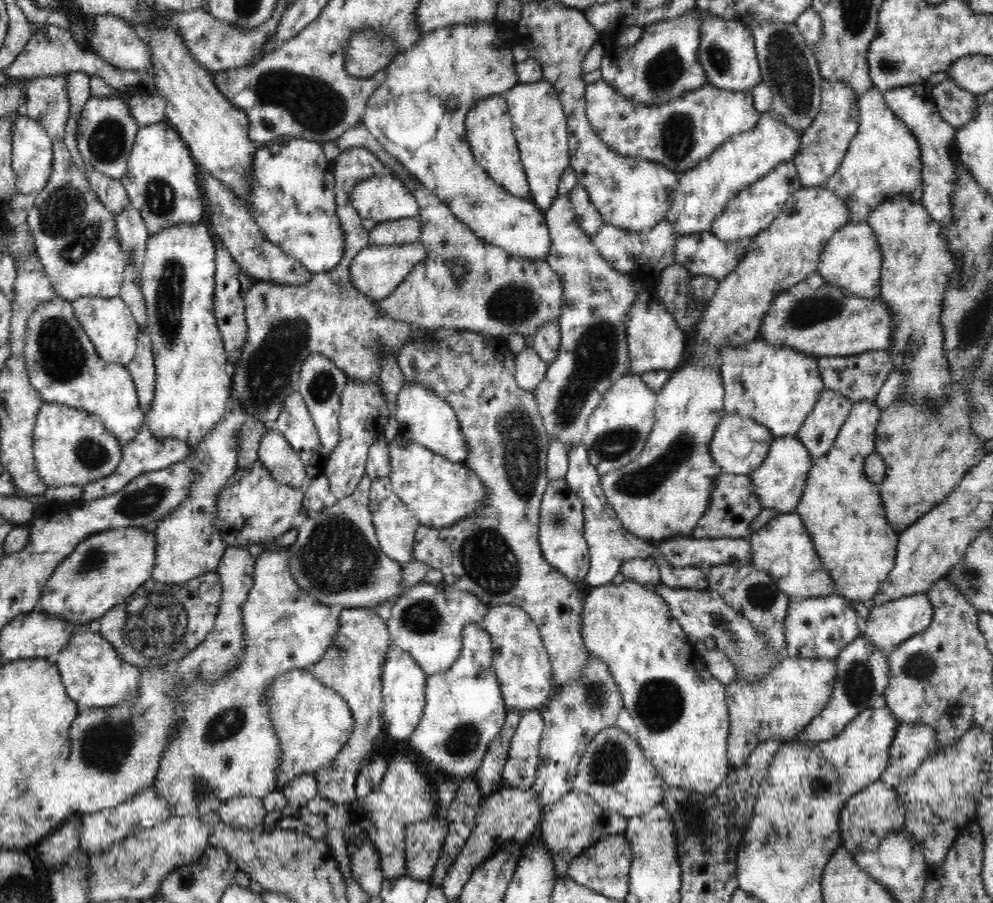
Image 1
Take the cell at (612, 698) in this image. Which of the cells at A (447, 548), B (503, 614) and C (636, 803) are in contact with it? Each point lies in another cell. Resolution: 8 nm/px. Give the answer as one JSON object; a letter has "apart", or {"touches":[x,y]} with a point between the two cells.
{"A":{"touches":[578,675]},"B":{"touches":[550,695]},"C":{"touches":[583,753]}}

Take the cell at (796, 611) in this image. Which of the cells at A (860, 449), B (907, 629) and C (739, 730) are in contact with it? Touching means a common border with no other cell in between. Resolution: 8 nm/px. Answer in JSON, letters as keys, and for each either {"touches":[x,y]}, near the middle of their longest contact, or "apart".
{"A":{"touches":[842,596]},"B":{"touches":[857,628]},"C":{"touches":[810,658]}}

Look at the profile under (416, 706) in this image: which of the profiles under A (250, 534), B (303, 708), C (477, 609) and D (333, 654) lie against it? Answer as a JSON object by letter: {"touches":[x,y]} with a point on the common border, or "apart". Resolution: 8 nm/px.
{"A":"apart","B":"apart","C":{"touches":[411,657]},"D":{"touches":[382,688]}}

